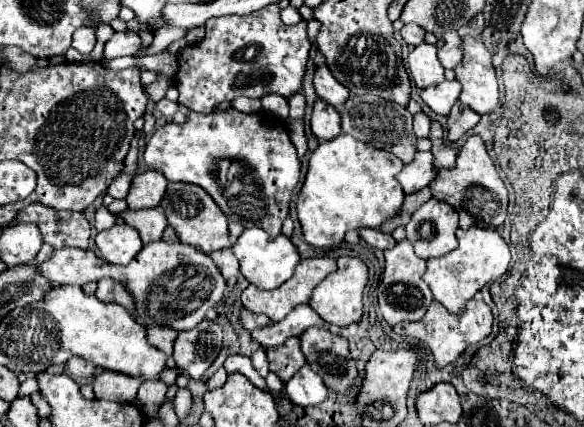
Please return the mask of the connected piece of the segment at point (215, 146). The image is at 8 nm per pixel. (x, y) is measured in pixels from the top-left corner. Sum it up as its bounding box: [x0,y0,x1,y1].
[143,107,301,237]

